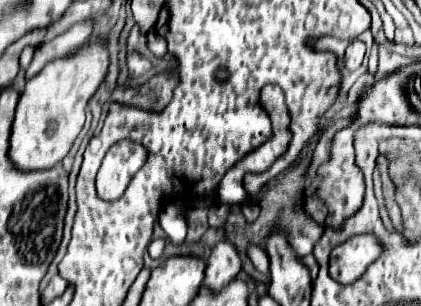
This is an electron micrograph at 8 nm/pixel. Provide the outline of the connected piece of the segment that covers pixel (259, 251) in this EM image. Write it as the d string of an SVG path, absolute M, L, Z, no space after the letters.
M249 244L247 247L247 255L251 258L253 266L255 266L261 274L267 274L267 272L269 272L269 258L267 258L267 254L265 254L263 248Z

